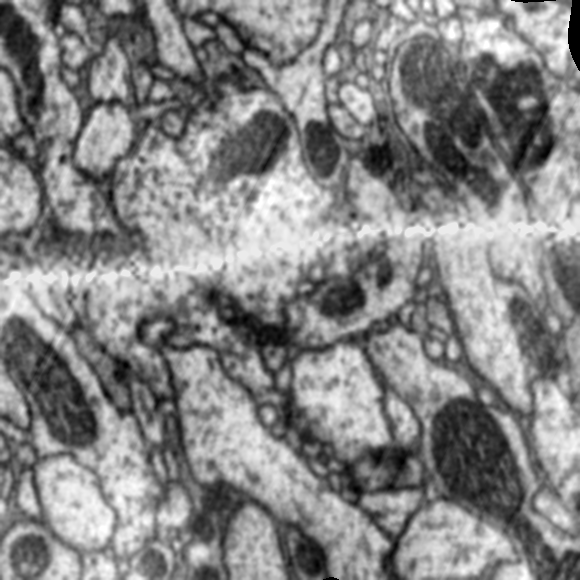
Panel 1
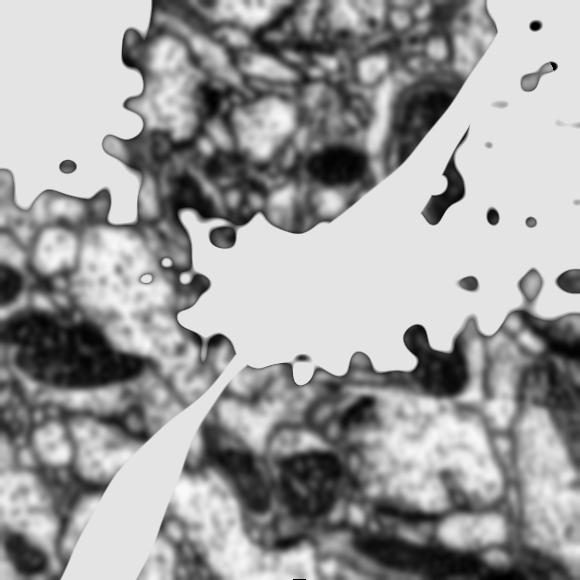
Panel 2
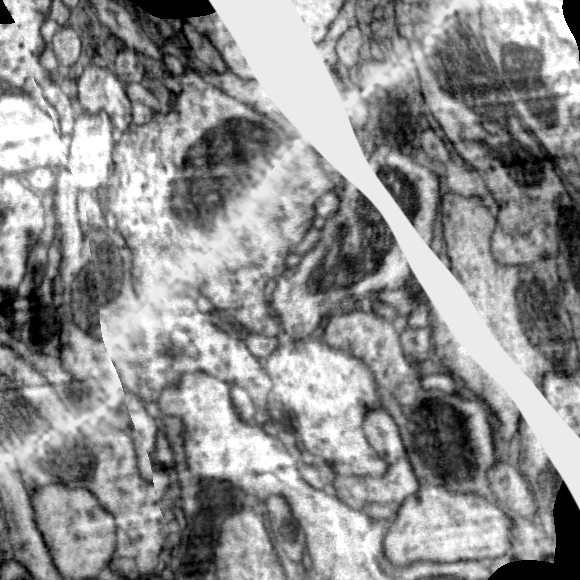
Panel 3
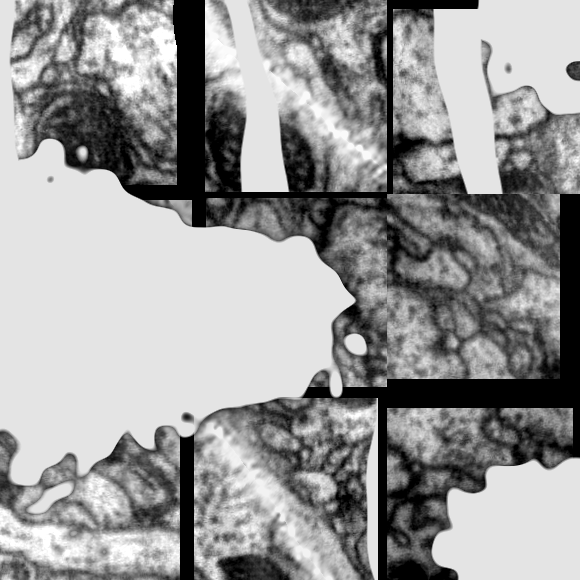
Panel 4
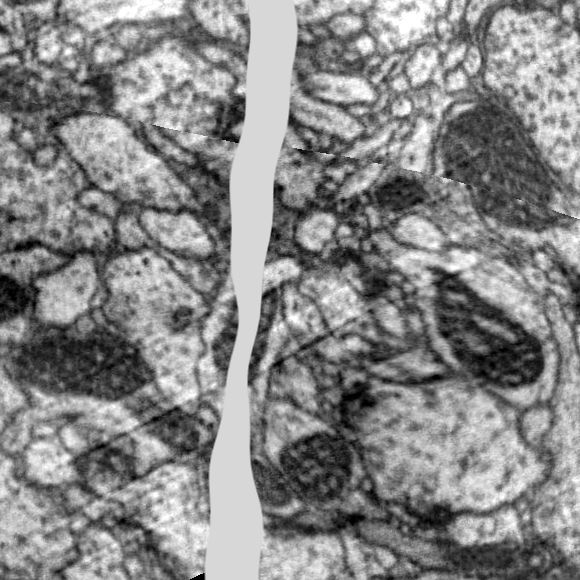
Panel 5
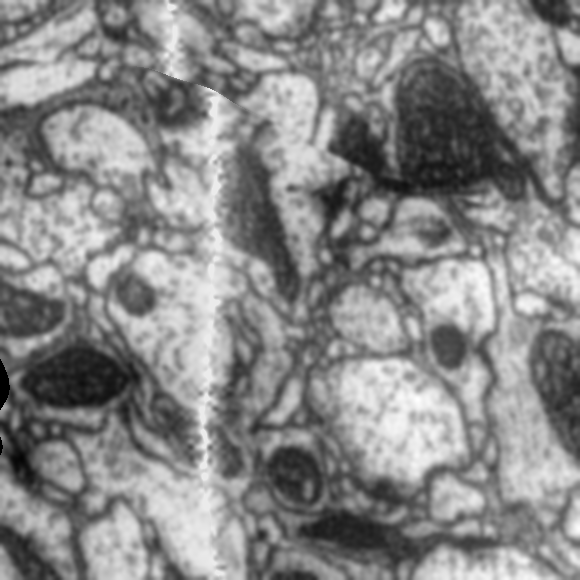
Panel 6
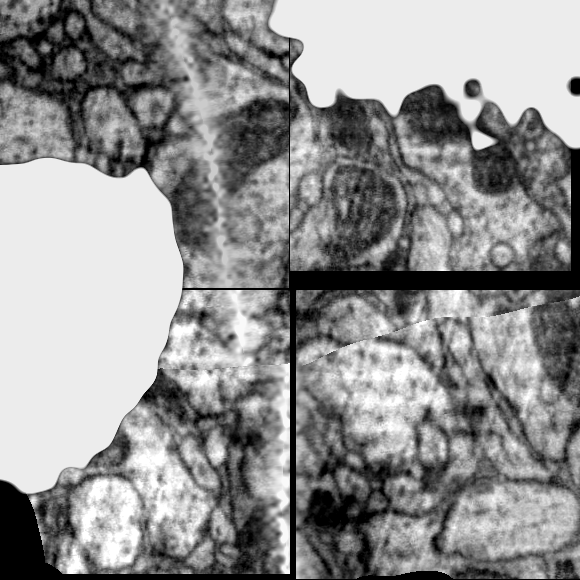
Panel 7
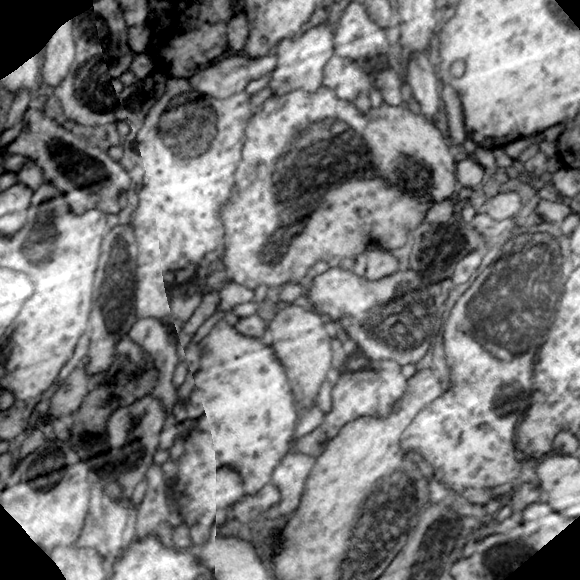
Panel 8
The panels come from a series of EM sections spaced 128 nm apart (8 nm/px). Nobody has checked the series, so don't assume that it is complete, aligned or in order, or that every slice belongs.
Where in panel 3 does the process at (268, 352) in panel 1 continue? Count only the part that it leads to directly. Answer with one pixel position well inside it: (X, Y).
(260, 346)

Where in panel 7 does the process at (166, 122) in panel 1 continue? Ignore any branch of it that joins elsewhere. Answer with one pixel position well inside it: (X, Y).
(153, 105)

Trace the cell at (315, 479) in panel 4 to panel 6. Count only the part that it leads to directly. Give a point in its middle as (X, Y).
(252, 60)

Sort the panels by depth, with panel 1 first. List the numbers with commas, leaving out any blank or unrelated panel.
1, 3, 7, 8, 6, 2, 5, 4

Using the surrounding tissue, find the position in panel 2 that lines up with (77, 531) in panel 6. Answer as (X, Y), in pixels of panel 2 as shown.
(48, 497)

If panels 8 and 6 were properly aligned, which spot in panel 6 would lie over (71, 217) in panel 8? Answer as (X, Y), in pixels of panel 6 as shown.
(95, 417)

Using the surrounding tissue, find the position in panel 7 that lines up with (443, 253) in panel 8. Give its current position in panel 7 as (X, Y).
(347, 131)

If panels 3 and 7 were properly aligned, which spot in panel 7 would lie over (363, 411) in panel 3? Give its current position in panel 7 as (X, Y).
(410, 401)

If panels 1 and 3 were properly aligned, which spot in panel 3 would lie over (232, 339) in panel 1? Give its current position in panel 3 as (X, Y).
(206, 330)

